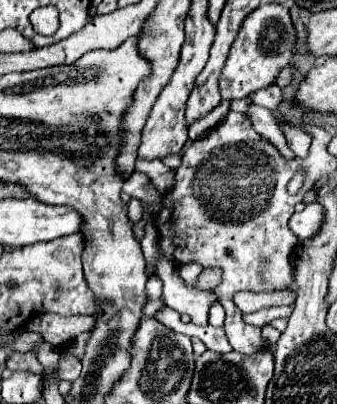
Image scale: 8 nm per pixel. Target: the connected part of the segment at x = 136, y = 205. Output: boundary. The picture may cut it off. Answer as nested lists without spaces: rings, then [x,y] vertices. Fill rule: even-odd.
[[[131,197],[127,205],[128,205],[128,216],[131,222],[136,224],[136,222],[142,220],[143,210],[141,202],[138,199]]]

